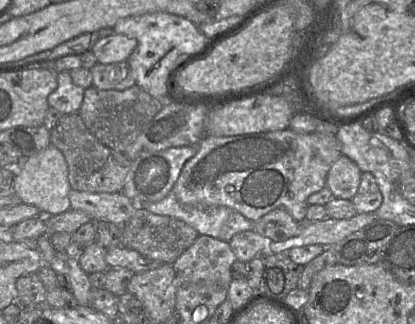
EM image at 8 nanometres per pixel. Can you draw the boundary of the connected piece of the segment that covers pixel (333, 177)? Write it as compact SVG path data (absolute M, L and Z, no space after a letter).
M341 155L332 165L326 179L326 187L334 198L352 200L358 193L362 171L350 158Z

